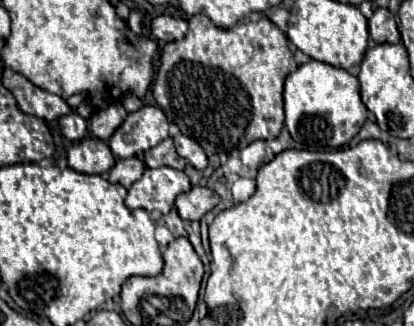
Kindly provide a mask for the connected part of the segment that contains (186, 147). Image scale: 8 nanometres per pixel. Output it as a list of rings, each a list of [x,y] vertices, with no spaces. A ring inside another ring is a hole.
[[[177,135],[175,139],[175,149],[179,153],[179,157],[187,159],[195,169],[205,169],[207,167],[207,155],[201,149],[199,143],[195,143],[193,139],[185,137],[185,135]]]

